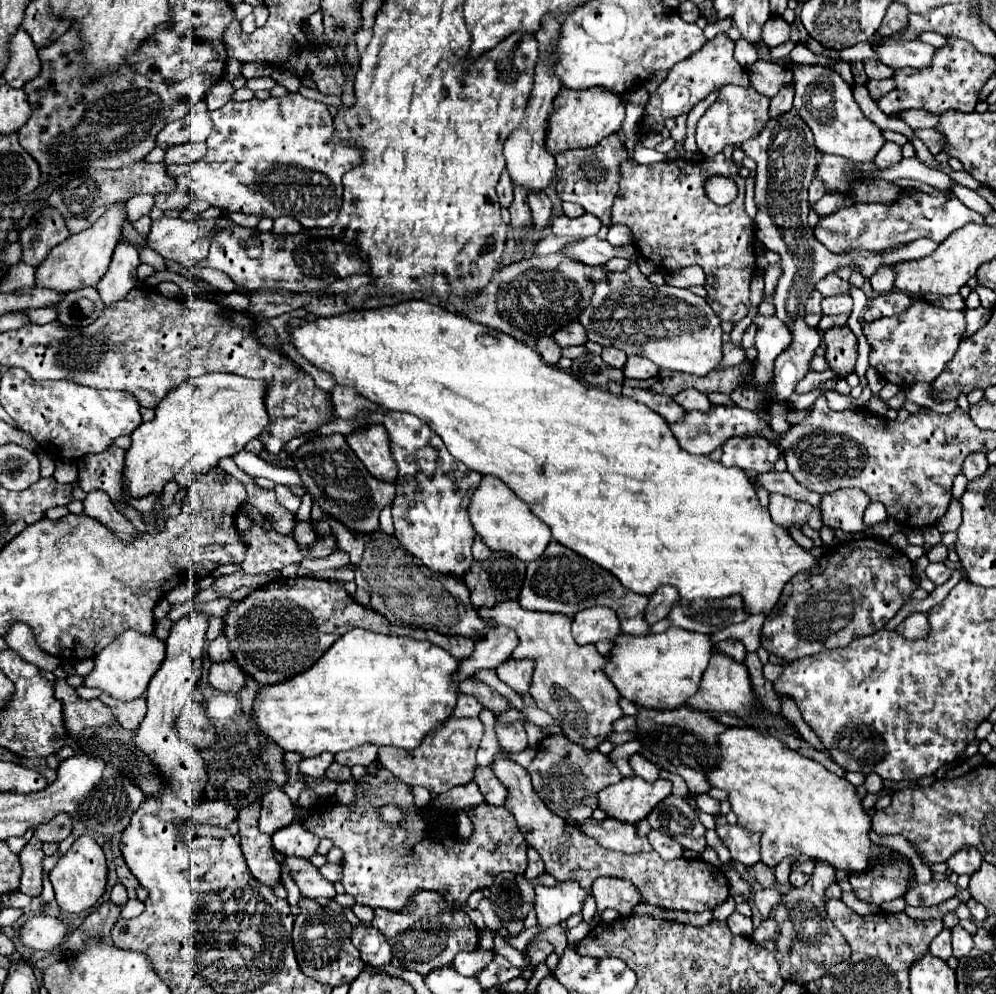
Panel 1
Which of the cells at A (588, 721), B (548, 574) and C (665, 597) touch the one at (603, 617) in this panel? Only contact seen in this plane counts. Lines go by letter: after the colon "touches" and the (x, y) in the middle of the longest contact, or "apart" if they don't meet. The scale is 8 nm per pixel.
A: touches (574, 639)
B: touches (607, 607)
C: apart

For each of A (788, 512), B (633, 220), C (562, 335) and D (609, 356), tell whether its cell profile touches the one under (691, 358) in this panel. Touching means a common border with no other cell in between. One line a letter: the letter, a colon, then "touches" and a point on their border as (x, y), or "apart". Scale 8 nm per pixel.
A: apart
B: touches (712, 309)
C: touches (584, 329)
D: touches (617, 347)

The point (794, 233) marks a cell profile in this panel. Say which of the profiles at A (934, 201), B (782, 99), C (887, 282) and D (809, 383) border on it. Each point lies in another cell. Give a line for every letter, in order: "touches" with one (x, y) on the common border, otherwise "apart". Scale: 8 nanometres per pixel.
A: touches (841, 252)
B: touches (782, 114)
C: touches (881, 266)
D: touches (801, 379)

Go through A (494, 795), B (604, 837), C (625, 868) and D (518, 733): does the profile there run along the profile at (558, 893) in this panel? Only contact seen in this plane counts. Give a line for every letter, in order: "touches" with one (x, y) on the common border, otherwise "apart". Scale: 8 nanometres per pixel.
A: apart
B: apart
C: touches (575, 881)
D: apart

